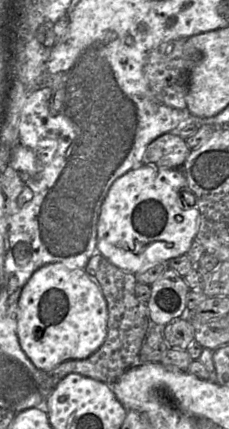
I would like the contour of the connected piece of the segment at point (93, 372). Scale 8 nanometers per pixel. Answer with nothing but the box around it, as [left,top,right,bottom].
[40,253,150,401]

